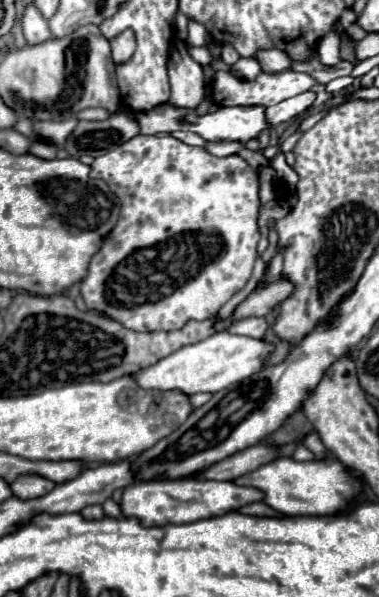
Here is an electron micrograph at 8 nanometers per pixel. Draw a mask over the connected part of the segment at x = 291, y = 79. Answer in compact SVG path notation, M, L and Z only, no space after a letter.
M287 69L283 73L277 73L277 75L261 73L253 81L237 79L229 71L217 71L215 73L215 83L213 83L213 95L211 97L213 97L213 103L219 105L219 107L225 107L225 105L229 105L229 107L233 107L233 105L263 105L263 107L269 107L269 105L275 105L275 103L279 103L283 99L295 97L299 93L305 93L313 85L315 85L315 81L309 75L295 73L291 69Z

